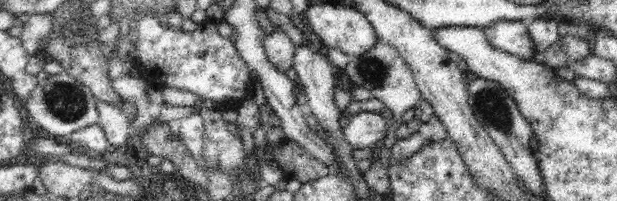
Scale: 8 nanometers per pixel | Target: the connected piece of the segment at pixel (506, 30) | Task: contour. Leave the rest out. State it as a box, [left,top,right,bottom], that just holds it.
[483,20,536,61]

